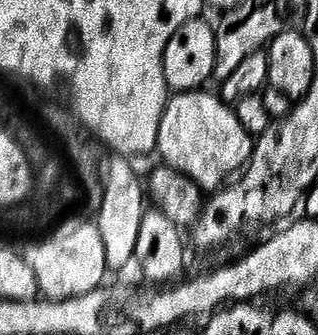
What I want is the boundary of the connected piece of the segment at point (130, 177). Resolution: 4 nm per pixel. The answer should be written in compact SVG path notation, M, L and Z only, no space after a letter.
M115 156L106 163L103 180L103 203L97 207L97 221L101 240L105 243L105 260L108 271L123 270L134 263L137 252L137 236L141 233L141 220L145 213L145 182L130 166L128 159Z

